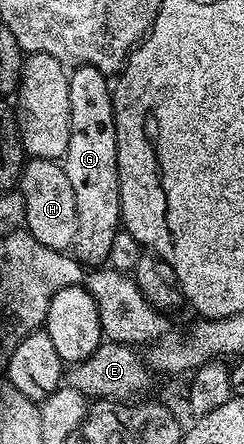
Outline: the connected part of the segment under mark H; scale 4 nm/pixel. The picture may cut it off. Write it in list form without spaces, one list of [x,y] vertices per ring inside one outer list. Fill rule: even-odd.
[[[34,157],[26,160],[21,171],[19,192],[25,200],[24,228],[43,247],[69,251],[77,240],[77,203],[71,179],[65,174],[64,164]]]

